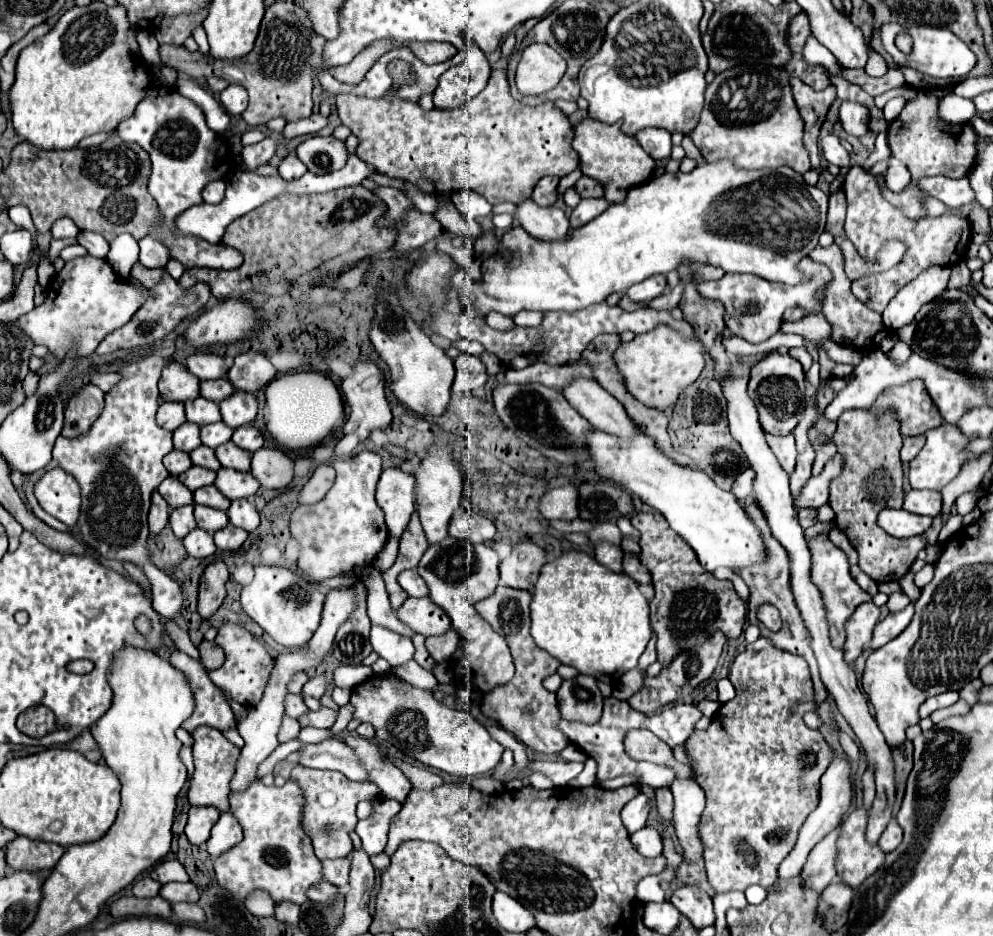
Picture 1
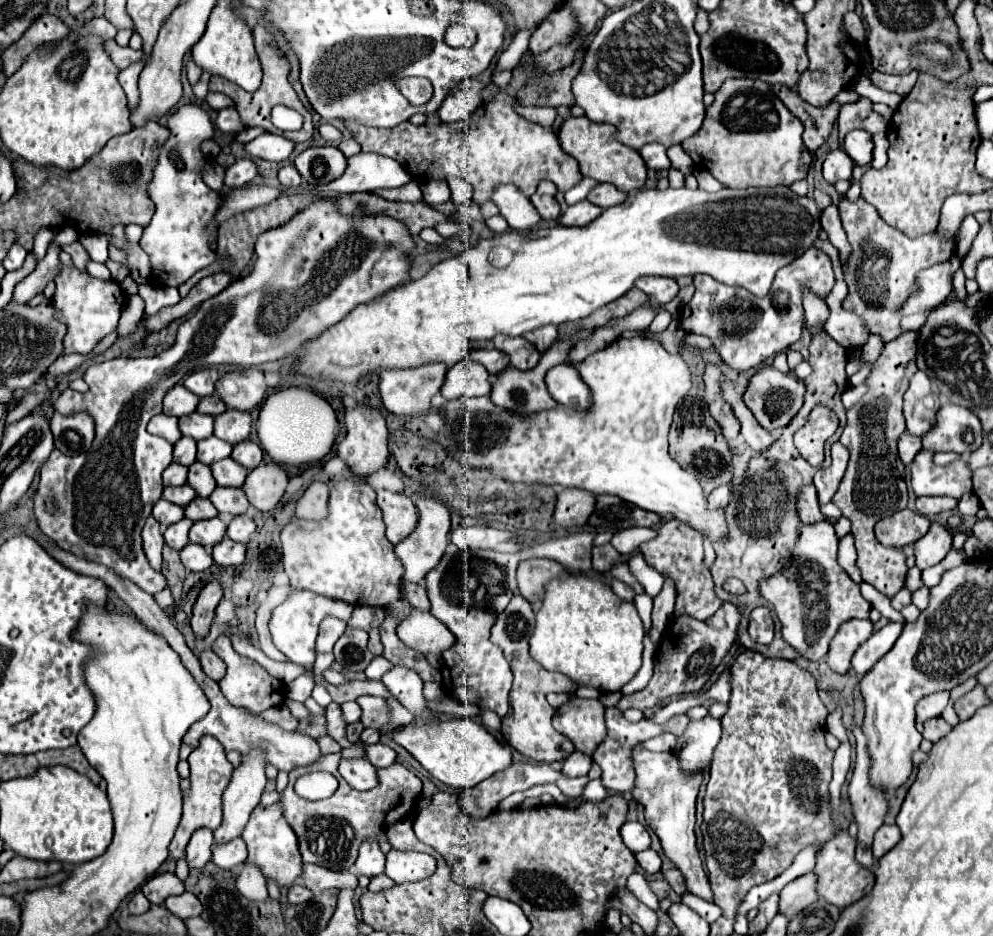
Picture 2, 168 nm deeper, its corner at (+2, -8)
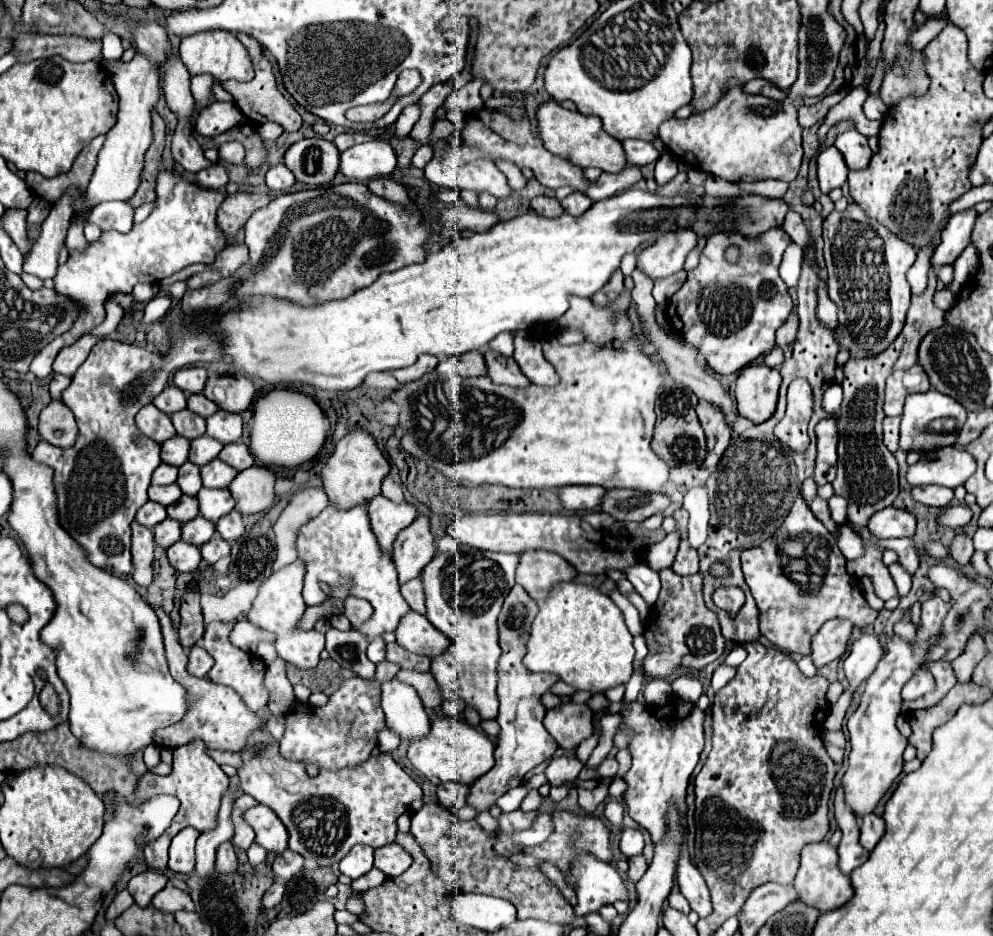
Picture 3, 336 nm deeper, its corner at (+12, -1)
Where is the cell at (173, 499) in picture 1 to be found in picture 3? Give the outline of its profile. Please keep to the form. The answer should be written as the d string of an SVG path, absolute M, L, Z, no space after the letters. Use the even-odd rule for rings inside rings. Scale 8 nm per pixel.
M147 501L139 511L137 511L137 517L135 517L141 525L153 529L153 525L161 523L163 519L167 519L167 511L163 505L155 503L155 501Z

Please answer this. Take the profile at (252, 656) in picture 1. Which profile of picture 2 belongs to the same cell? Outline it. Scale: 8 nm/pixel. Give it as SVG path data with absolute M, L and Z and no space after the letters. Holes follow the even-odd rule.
M219 636L211 650L227 664L227 674L223 680L219 680L219 688L221 692L225 694L225 698L233 704L233 706L241 706L241 708L247 708L255 714L261 714L265 712L267 708L273 708L273 706L279 706L283 700L285 700L285 688L281 686L279 680L275 680L265 668L261 668L257 662L245 658L245 656L239 656L233 646L231 646L231 638L229 636Z

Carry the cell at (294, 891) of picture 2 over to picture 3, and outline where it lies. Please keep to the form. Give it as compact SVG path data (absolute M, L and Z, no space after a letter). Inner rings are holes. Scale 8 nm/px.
M275 881L269 887L269 891L265 893L265 897L263 897L263 907L275 907L275 905L279 905L279 901L283 899L283 895L285 895L285 883Z

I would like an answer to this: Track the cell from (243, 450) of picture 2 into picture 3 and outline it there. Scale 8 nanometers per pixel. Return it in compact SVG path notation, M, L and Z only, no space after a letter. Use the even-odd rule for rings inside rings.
M231 443L231 445L225 445L219 453L219 459L229 463L231 467L235 467L237 471L243 471L247 467L251 467L255 461L253 461L253 455L249 451L247 445L243 443Z

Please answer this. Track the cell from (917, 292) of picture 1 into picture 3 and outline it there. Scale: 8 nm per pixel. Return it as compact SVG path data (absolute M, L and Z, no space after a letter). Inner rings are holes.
M965 209L961 213L955 213L947 221L941 233L941 243L931 257L931 267L935 275L943 265L951 265L967 247L967 243L971 243L971 231L973 231L975 219L977 219L977 213L973 209Z

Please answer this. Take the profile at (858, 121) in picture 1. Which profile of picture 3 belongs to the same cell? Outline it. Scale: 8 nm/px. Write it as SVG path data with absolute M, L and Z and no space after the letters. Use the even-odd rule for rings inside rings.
M849 129L835 139L835 147L843 153L843 159L849 169L865 169L871 161L871 149L867 137L863 137L857 129Z

